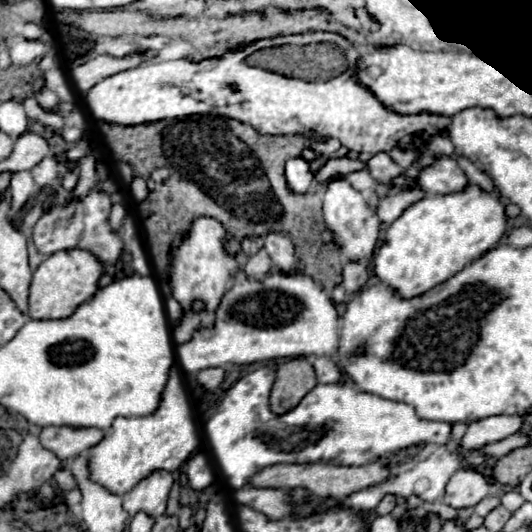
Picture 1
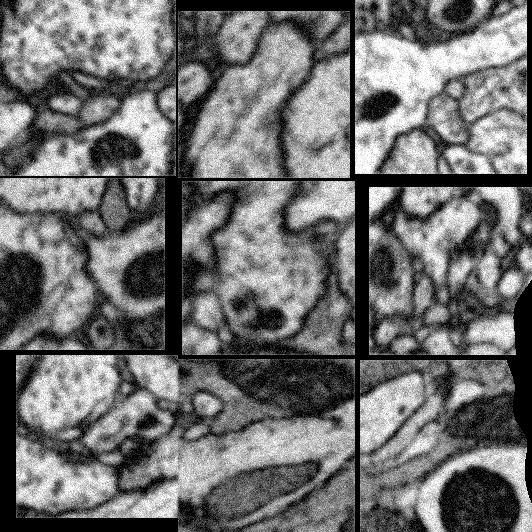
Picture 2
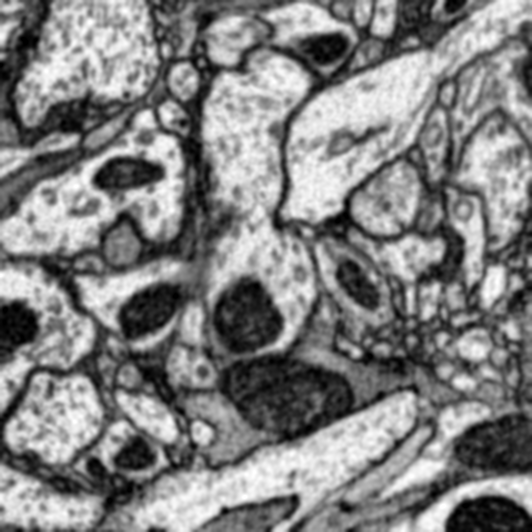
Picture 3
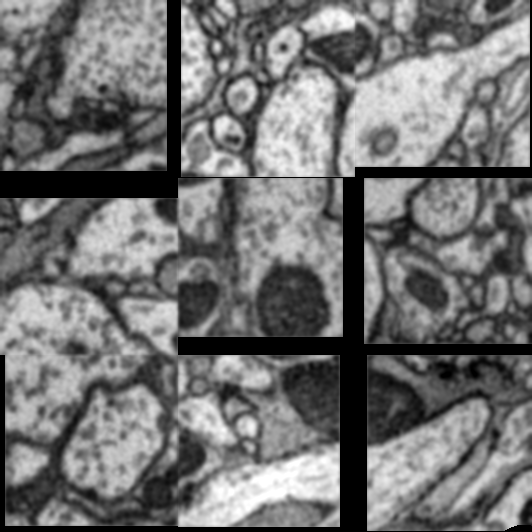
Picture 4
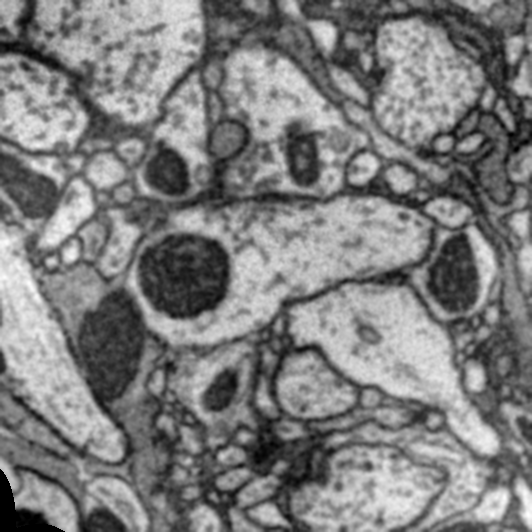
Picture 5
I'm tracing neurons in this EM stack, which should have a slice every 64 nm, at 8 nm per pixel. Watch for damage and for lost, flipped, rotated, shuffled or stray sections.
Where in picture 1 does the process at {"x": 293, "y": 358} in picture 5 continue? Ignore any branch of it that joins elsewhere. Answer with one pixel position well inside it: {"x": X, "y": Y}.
{"x": 67, "y": 277}

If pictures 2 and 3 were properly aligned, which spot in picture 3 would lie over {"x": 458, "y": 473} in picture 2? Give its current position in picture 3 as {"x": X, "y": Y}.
{"x": 470, "y": 501}

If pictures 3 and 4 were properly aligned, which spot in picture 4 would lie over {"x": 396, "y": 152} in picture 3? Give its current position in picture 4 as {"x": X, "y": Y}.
{"x": 439, "y": 146}

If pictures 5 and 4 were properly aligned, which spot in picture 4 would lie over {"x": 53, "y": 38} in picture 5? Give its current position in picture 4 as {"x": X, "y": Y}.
{"x": 54, "y": 412}

